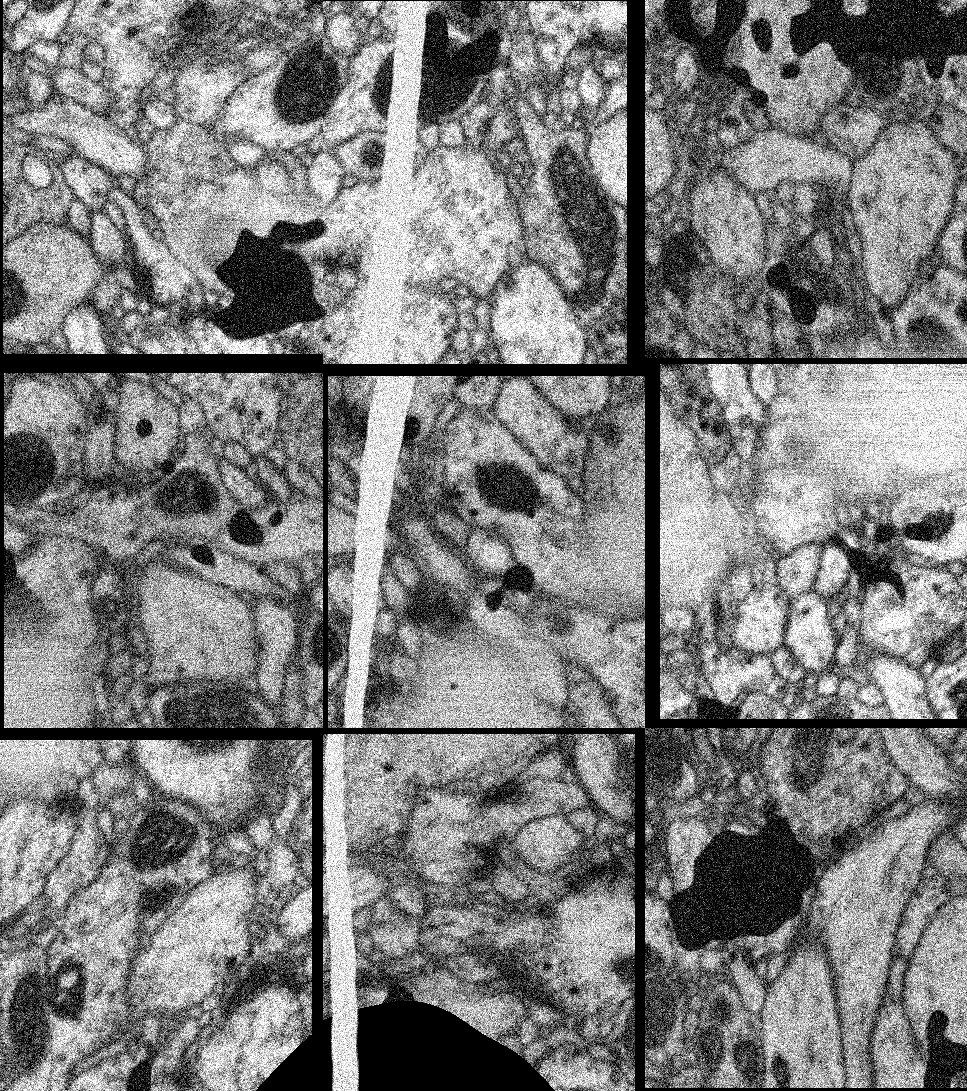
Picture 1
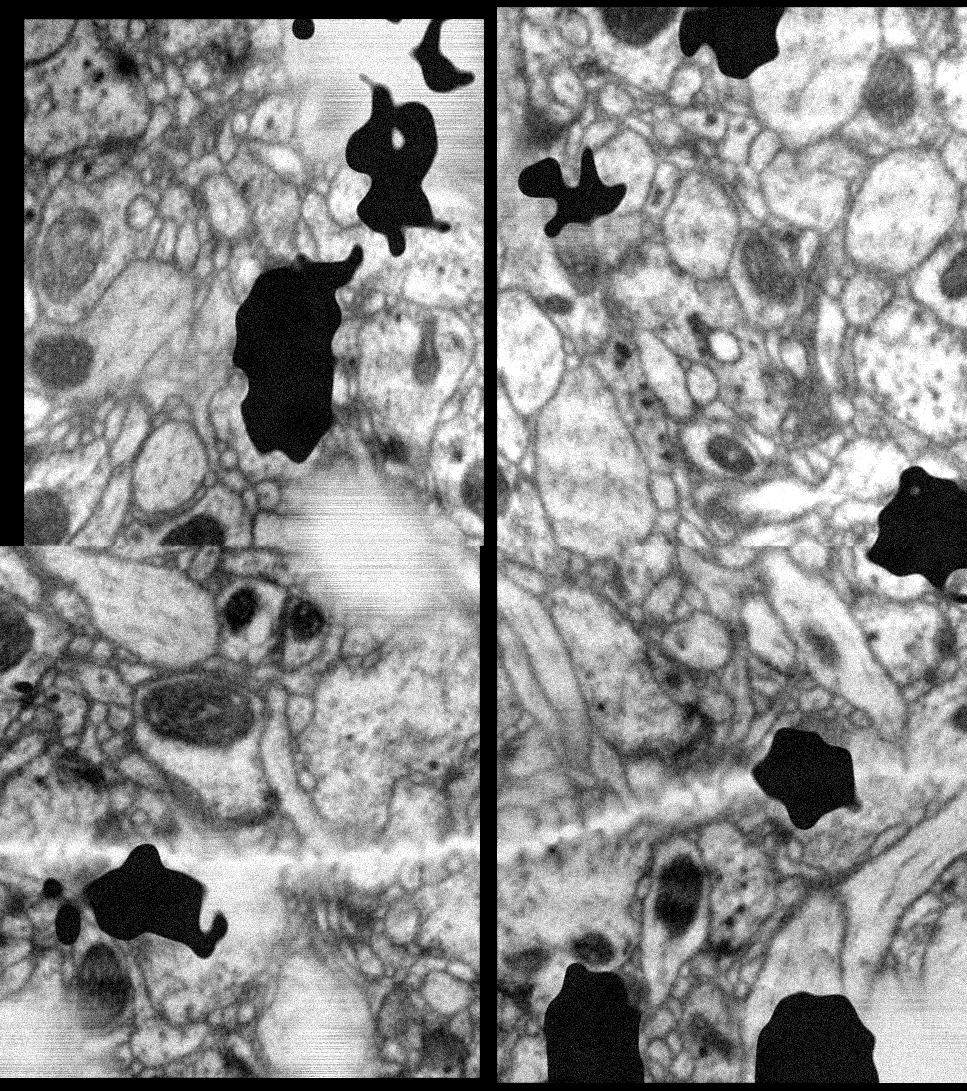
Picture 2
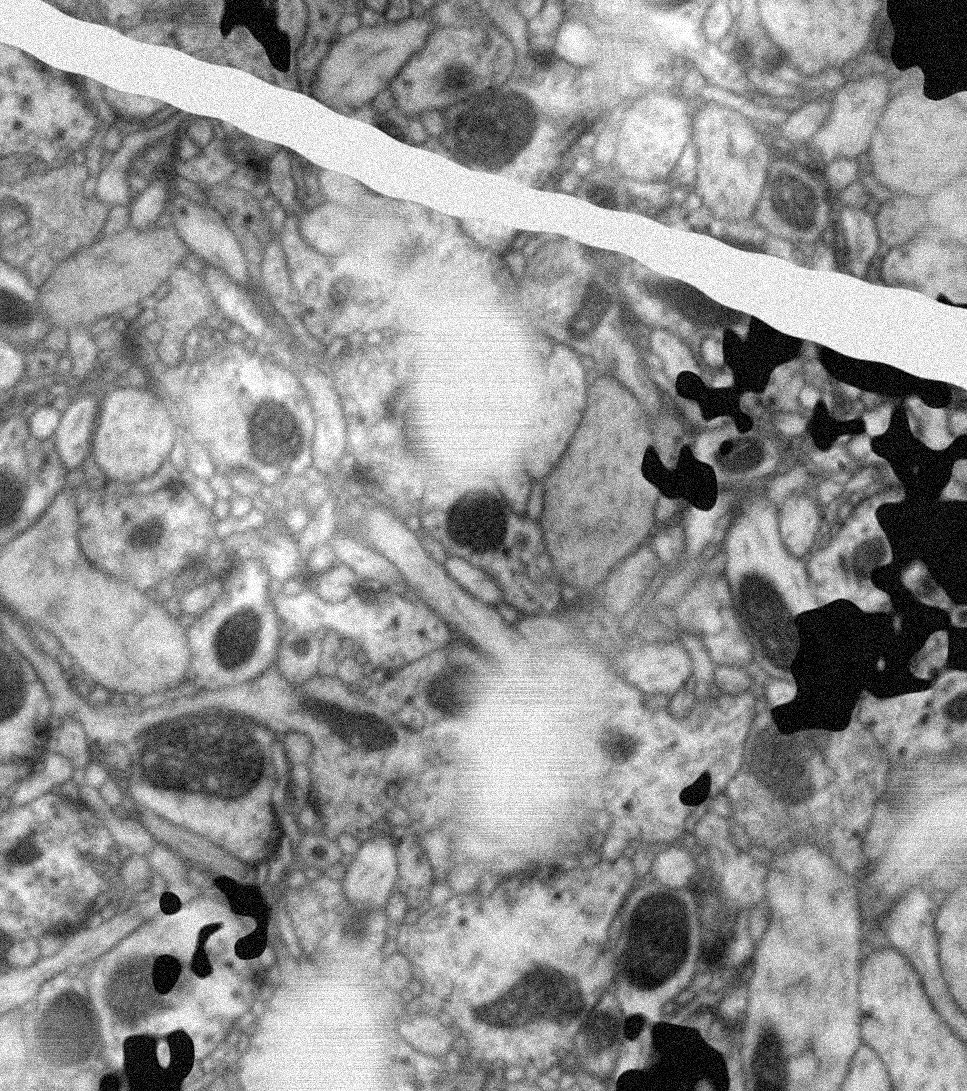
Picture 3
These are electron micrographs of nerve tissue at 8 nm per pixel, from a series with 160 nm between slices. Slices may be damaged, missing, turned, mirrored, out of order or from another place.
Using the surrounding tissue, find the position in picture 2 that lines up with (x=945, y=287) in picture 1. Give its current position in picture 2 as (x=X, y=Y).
(x=919, y=314)

